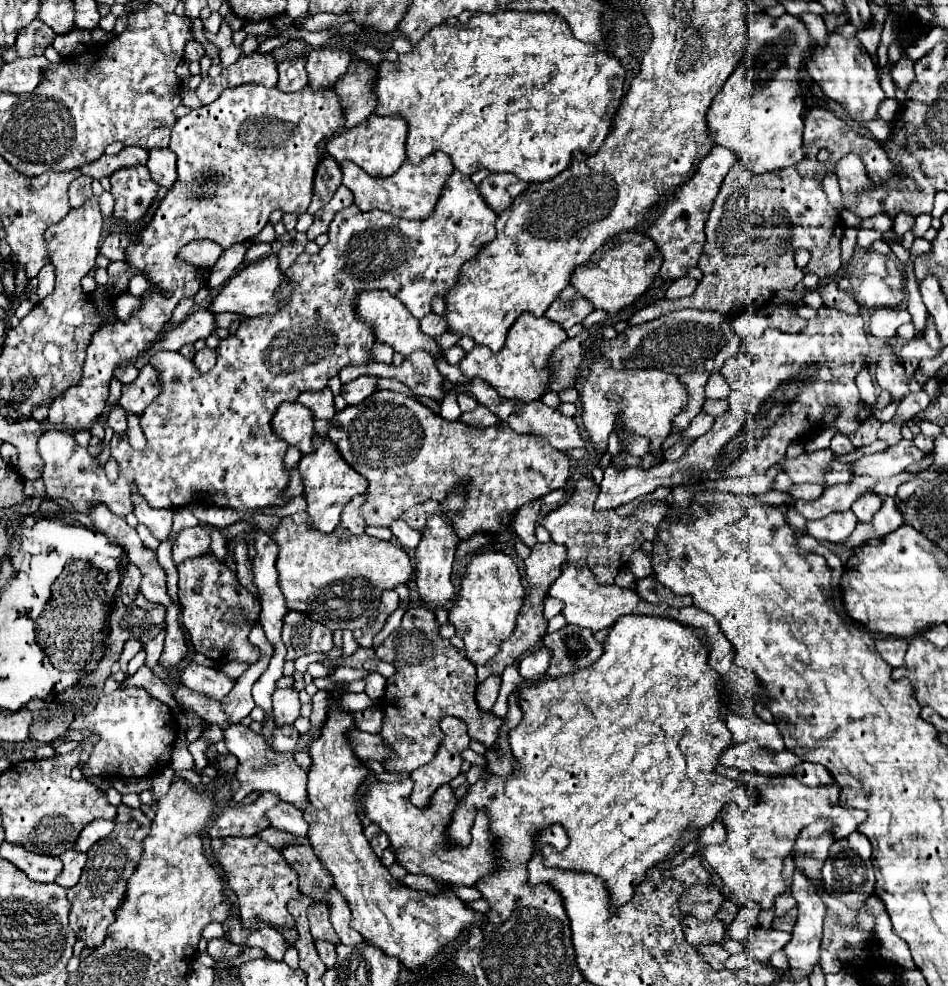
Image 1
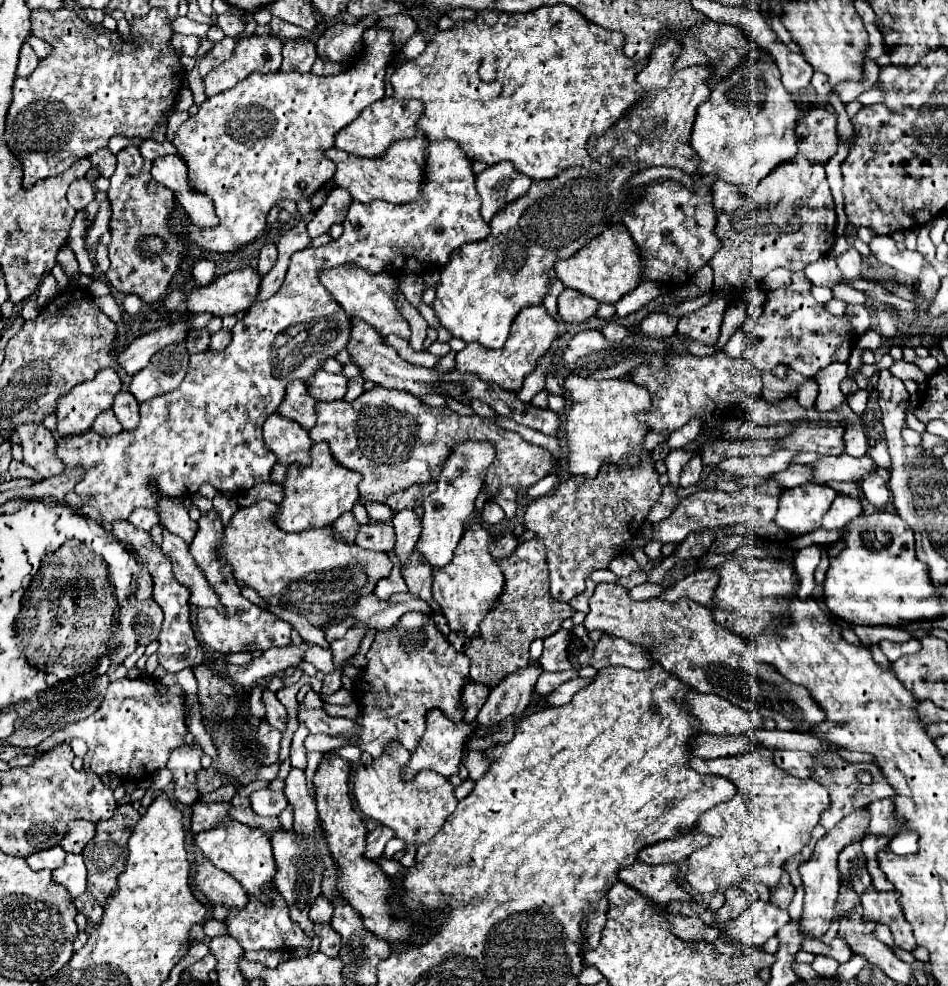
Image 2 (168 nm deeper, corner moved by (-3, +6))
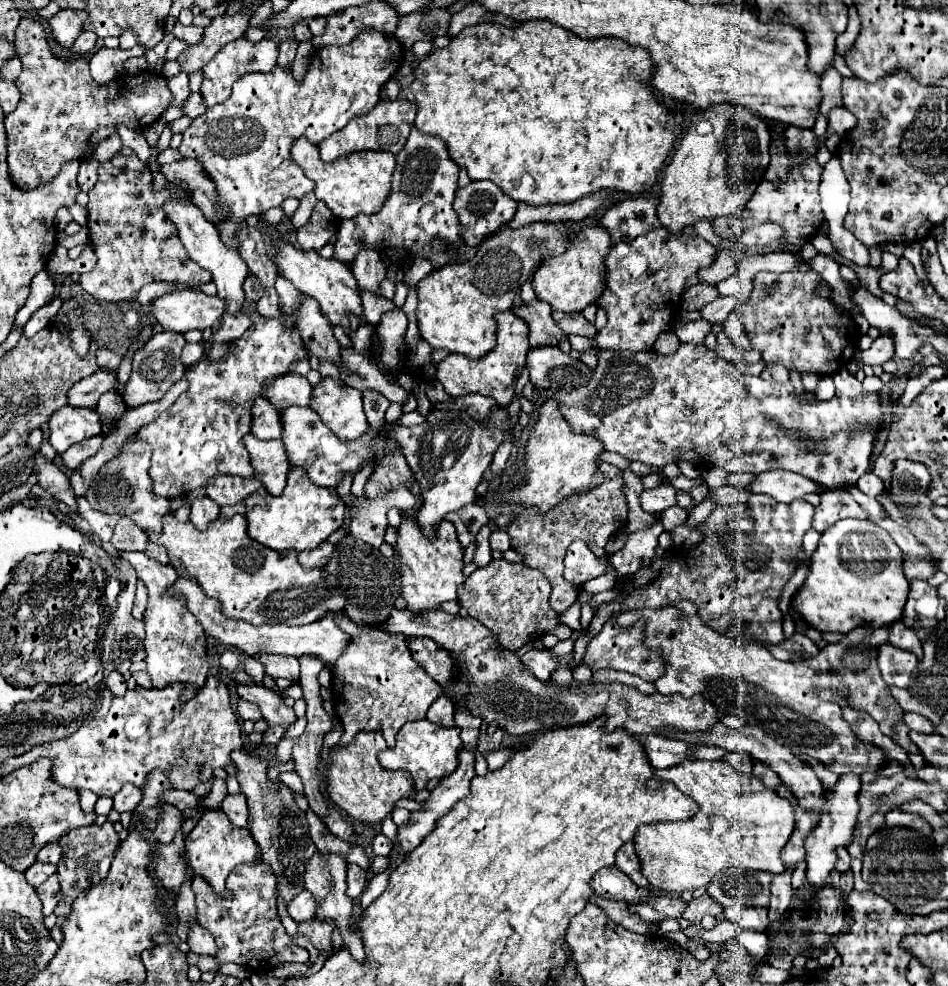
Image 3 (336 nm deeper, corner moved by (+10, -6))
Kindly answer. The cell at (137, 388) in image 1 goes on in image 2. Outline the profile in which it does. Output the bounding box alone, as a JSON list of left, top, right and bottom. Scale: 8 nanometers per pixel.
[129,343,189,403]

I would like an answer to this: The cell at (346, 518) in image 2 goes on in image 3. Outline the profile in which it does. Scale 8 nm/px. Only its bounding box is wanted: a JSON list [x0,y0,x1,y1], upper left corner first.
[298,541,334,569]

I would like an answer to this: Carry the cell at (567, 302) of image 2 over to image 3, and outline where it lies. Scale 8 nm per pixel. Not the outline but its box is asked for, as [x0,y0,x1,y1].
[554,311,596,339]

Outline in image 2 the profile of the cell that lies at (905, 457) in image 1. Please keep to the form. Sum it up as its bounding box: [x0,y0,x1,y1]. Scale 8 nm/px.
[815,455,871,485]

